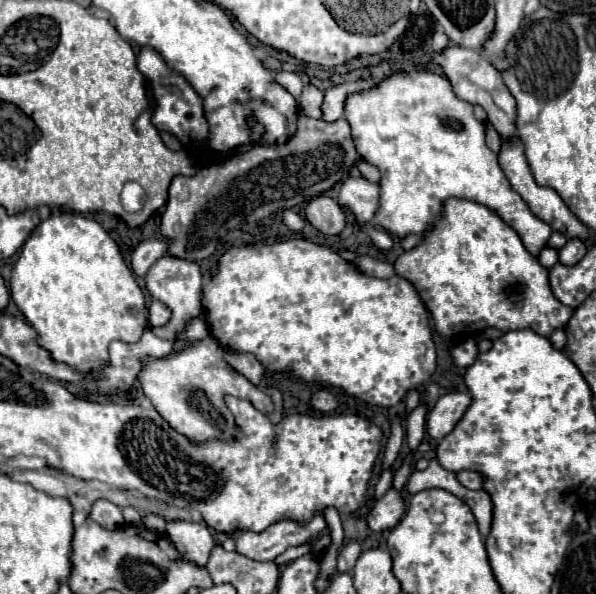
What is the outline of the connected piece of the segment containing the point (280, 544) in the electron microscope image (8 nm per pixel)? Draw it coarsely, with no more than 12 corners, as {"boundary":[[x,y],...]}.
{"boundary":[[316,515],[306,525],[280,519],[264,531],[242,531],[236,551],[254,561],[272,561],[292,545],[322,533]]}

